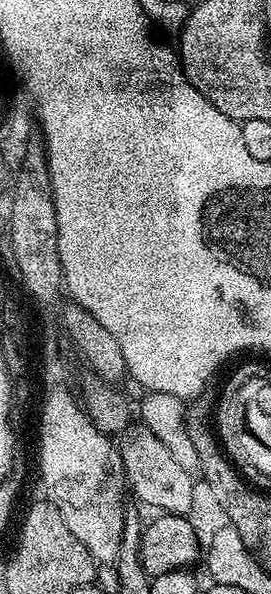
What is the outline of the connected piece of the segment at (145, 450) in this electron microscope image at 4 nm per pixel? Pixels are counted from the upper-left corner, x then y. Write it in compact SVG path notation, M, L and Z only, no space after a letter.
M139 427L139 430L133 433L126 438L128 441L123 445L123 473L127 476L136 499L141 504L155 509L151 511L190 514L191 504L195 501L195 491L191 487L192 476L188 470L183 469L177 459L173 459L169 447L165 447L165 443L161 443L161 439L153 435L153 431Z

